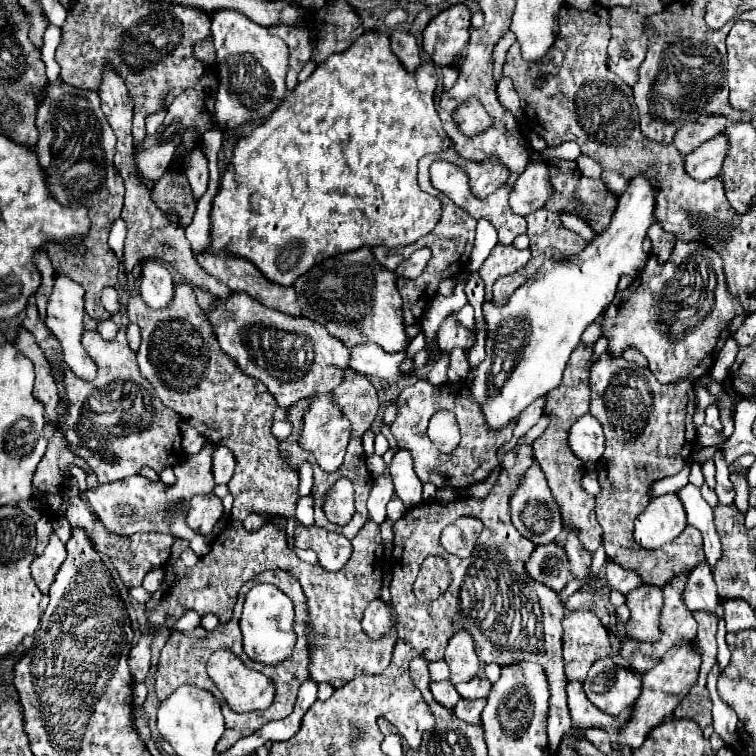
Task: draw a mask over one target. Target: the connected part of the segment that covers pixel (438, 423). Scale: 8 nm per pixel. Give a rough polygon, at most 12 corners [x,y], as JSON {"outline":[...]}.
{"outline":[[436,412],[428,438],[440,452],[452,452],[460,443],[455,415]]}

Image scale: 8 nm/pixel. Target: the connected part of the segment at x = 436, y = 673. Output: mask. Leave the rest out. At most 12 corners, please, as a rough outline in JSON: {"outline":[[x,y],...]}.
{"outline":[[444,660],[430,662],[432,680],[448,680],[450,674]]}

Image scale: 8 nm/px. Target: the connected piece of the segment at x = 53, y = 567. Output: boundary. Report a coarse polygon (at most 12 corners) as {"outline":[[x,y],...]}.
{"outline":[[52,534],[44,554],[32,562],[32,578],[42,594],[66,558],[64,542]]}

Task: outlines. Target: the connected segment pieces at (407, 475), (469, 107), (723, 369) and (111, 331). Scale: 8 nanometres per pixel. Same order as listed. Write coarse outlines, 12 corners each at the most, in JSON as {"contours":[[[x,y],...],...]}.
{"contours":[[[398,450],[390,472],[404,506],[422,502],[410,452]],[[476,98],[454,110],[454,122],[464,136],[482,134],[492,118]],[[734,338],[726,340],[710,380],[722,384],[738,354]],[[112,318],[98,322],[98,332],[104,340],[112,340],[118,326]]]}

